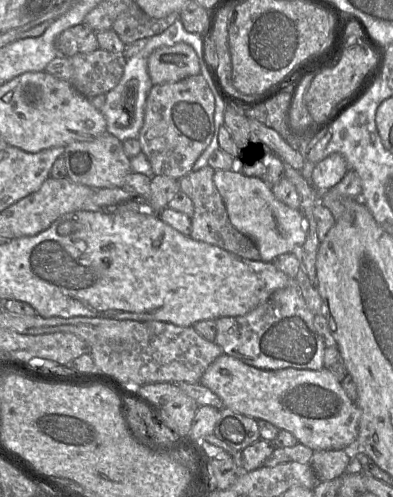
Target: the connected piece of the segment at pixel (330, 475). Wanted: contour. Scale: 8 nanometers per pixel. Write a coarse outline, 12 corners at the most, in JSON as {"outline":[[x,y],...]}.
{"outline":[[343,449],[314,451],[309,464],[320,481],[343,477]]}

